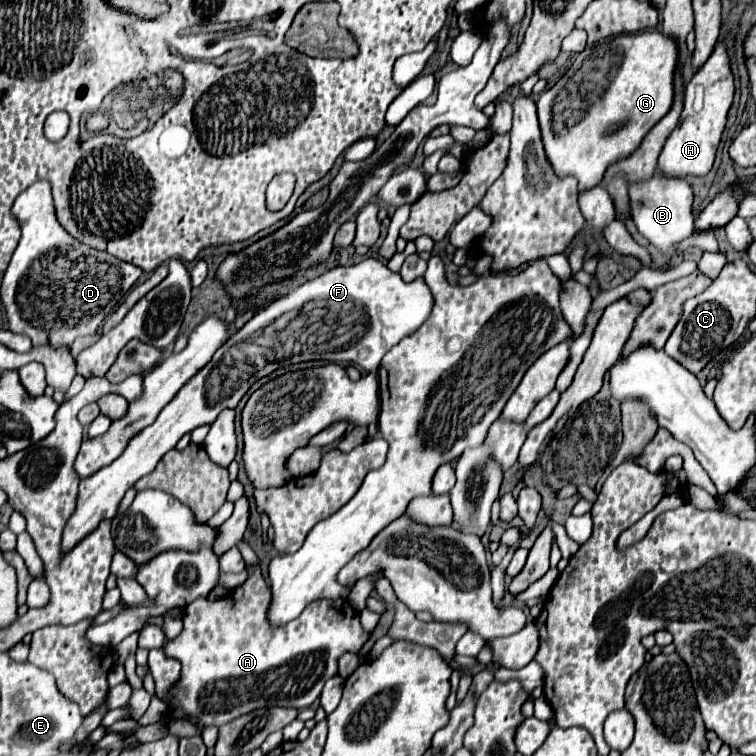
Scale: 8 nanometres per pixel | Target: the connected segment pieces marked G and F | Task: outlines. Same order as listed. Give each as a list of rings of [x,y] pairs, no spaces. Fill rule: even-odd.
[[[652,29],[586,47],[560,81],[538,97],[542,143],[554,173],[562,179],[574,175],[580,193],[600,185],[606,169],[630,157],[646,133],[670,111],[676,61],[674,41]]]
[[[364,257],[356,265],[334,267],[314,281],[304,283],[296,291],[272,301],[214,353],[212,361],[176,393],[176,397],[162,409],[150,427],[130,439],[118,459],[80,481],[78,505],[64,529],[62,551],[72,549],[74,543],[94,531],[102,519],[112,519],[124,493],[140,477],[148,475],[162,455],[176,447],[184,433],[196,429],[198,425],[214,423],[224,407],[236,407],[244,393],[260,377],[282,365],[312,359],[354,363],[360,369],[378,371],[386,351],[408,333],[414,333],[422,321],[430,317],[432,307],[434,297],[424,277],[406,283],[400,273],[390,271],[386,263],[376,257]],[[306,303],[314,305],[306,307]],[[292,311],[294,319],[288,325],[278,327],[280,317]]]

